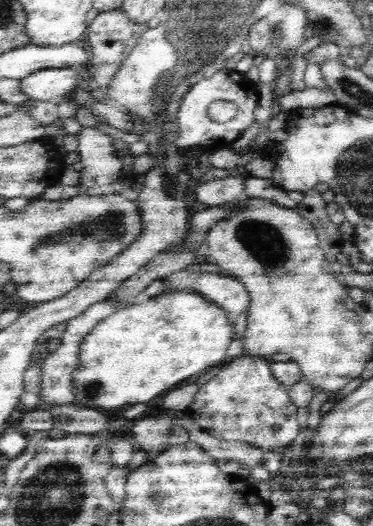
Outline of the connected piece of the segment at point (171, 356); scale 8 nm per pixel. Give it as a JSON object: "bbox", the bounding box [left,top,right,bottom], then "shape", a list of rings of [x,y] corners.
{"bbox":[73,288,236,410],"shape":[[[166,288],[162,294],[150,300],[126,304],[124,308],[99,322],[81,344],[81,370],[73,382],[74,404],[113,410],[129,404],[149,402],[151,398],[169,390],[171,384],[179,386],[191,376],[199,376],[213,366],[222,366],[229,359],[227,348],[236,334],[233,321],[221,306],[208,300],[197,290]]]}

